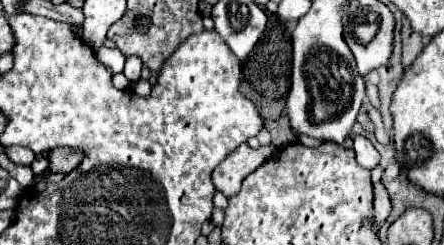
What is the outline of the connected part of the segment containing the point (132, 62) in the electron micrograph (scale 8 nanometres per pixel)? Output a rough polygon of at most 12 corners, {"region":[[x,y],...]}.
{"region":[[128,57],[124,75],[136,83],[140,79],[142,61]]}

